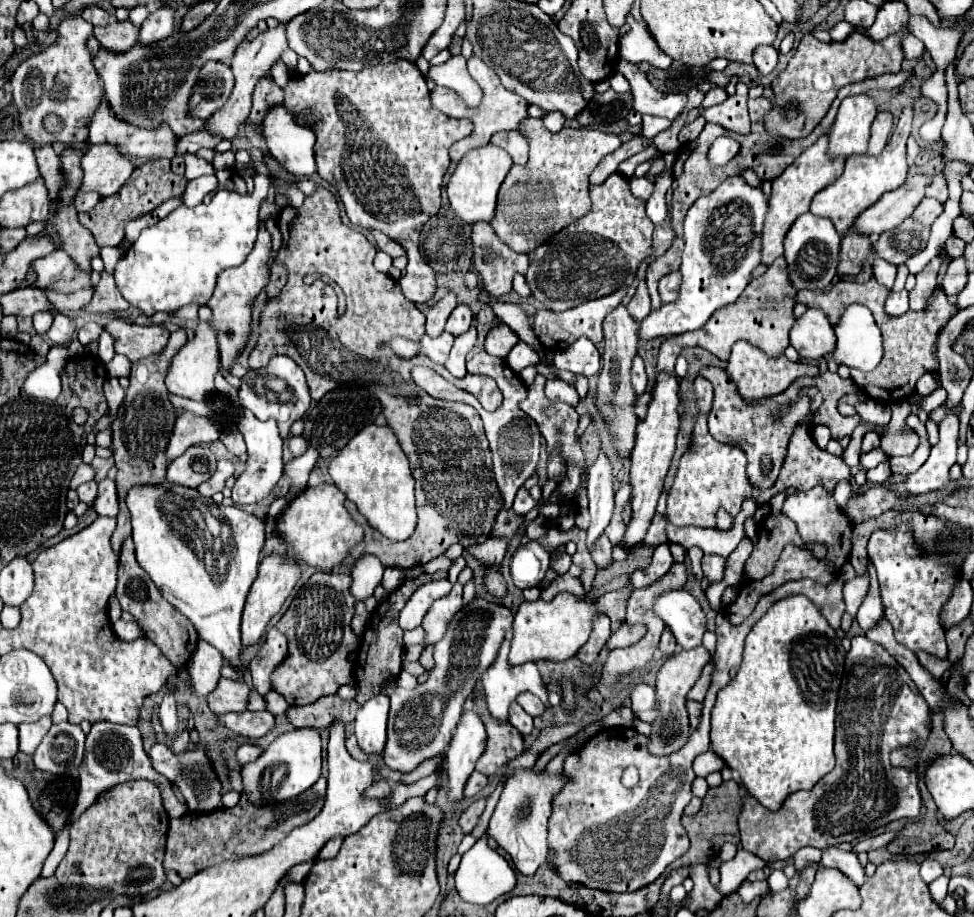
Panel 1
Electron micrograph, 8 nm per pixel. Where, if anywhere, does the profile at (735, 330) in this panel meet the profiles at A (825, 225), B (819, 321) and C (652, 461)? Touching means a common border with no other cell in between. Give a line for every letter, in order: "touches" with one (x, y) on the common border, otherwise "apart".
A: touches (788, 273)
B: touches (790, 330)
C: touches (665, 372)

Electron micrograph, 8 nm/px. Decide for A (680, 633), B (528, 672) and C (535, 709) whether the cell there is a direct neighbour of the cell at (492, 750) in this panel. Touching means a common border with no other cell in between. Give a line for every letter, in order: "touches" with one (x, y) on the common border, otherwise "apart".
A: apart
B: touches (491, 715)
C: apart

